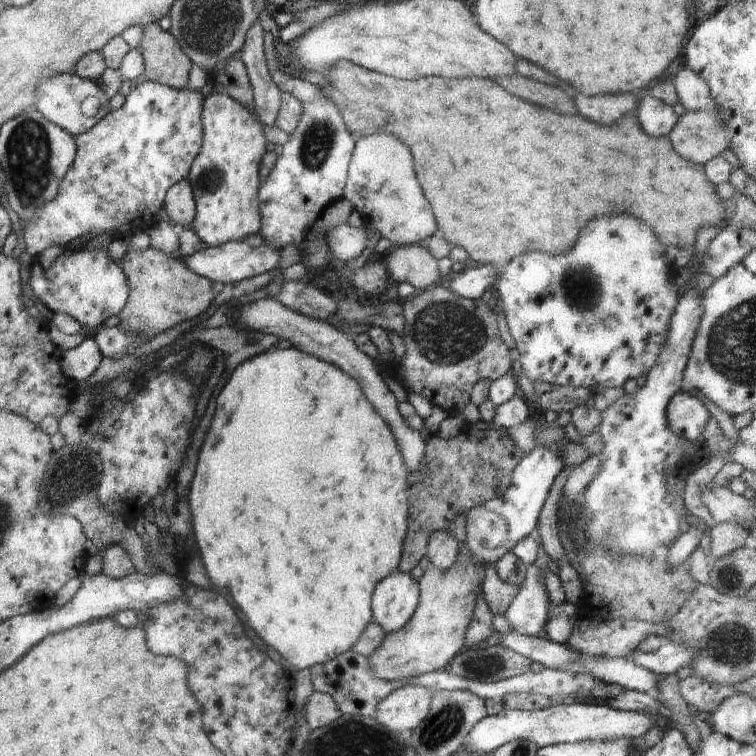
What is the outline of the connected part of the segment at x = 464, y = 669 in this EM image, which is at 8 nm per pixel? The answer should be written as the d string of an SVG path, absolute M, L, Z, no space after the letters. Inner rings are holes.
M502 645L467 647L454 655L446 667L458 678L480 682L496 682L530 671L533 662Z

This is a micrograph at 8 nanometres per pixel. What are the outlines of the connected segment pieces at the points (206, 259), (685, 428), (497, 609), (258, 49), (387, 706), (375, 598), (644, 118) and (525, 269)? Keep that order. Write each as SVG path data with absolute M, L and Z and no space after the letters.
M242 240L230 241L226 242L226 244L222 243L217 247L206 247L206 250L194 252L192 256L186 258L185 264L194 274L207 278L216 286L220 286L226 283L243 281L259 274L266 274L266 272L270 272L278 267L279 260L280 252L276 248L268 246L264 242L261 246L251 247Z
M678 391L666 406L666 422L670 430L690 442L702 439L710 416L702 400L688 391Z
M496 562L484 565L482 572L481 591L483 592L484 600L488 603L490 612L493 615L504 616L504 612L508 610L508 606L516 598L516 594L520 592L520 586L500 580Z
M260 20L250 26L238 55L244 63L253 90L254 112L266 126L274 126L281 105L281 90L270 77L264 55L264 29Z
M406 684L378 703L374 717L390 730L410 734L426 718L433 695L433 690Z
M398 570L378 582L372 595L372 618L385 634L402 630L419 603L419 581Z
M650 95L639 101L637 117L646 134L662 137L668 136L679 120L673 106Z
M628 214L620 216L610 216L610 218L600 218L590 222L582 238L578 238L576 246L560 256L554 254L520 254L518 258L512 258L505 264L502 271L501 284L497 287L498 292L504 299L504 312L508 328L520 354L520 366L522 374L534 382L548 382L548 384L560 386L575 386L591 389L592 386L602 386L602 388L616 388L624 386L629 378L638 378L642 374L650 374L650 370L658 362L658 354L662 354L662 348L666 346L666 336L670 330L670 318L674 314L681 293L678 291L672 274L672 264L664 262L666 259L666 246L654 236L654 230L640 222L638 218L632 218Z

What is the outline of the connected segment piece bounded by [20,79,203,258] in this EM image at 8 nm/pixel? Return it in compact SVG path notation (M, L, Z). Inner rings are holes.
M145 79L137 81L120 109L111 110L94 128L75 137L76 156L62 179L56 198L38 208L33 220L20 222L26 243L24 252L34 258L50 246L66 245L86 234L105 243L116 232L126 232L125 226L128 226L128 236L134 232L148 232L158 221L166 192L170 186L187 178L192 162L200 152L202 106L200 91L176 90Z

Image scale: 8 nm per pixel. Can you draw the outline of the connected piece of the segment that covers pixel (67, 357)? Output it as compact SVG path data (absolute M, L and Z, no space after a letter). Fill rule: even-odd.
M91 335L75 348L62 352L62 374L73 380L74 384L86 382L96 371L103 355Z

